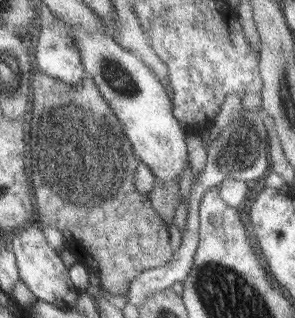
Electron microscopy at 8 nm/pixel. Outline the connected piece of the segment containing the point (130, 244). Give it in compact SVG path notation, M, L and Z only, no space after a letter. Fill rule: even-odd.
M35 69L33 72L33 117L28 117L29 123L29 173L33 177L31 181L34 191L34 203L36 209L36 220L43 227L54 227L58 229L64 236L64 241L67 243L67 248L74 252L79 262L86 263L84 266L91 270L95 270L95 275L99 277L101 288L114 295L125 295L128 292L130 283L142 272L151 268L158 268L171 262L173 257L173 249L169 240L169 230L164 219L157 214L153 208L151 200L147 194L139 192L134 184L134 174L136 165L139 160L134 154L132 145L125 135L121 127L119 119L99 91L99 87L95 85L95 81L91 79L91 75L85 75L85 79L79 85L67 85L59 79L53 79L49 75L45 75L43 71Z

